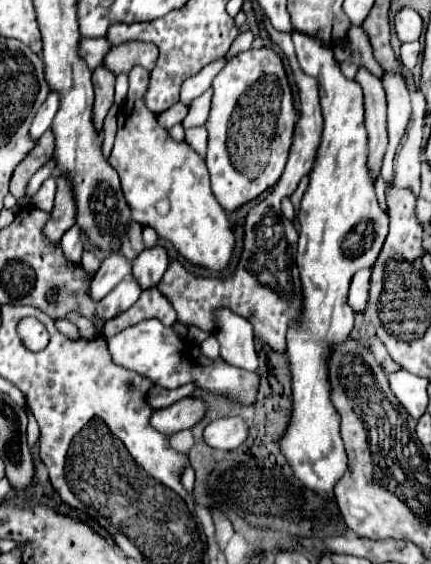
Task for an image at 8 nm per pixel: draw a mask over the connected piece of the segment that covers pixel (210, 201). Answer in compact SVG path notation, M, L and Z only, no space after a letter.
M134 67L128 79L130 89L124 105L132 107L132 111L124 111L118 119L118 133L108 163L120 175L132 219L140 225L152 225L156 233L170 241L190 263L202 265L210 271L222 271L228 265L234 235L224 209L210 191L204 159L184 141L172 141L168 131L156 123L156 115L144 107L142 95L148 87L150 73L142 67Z

